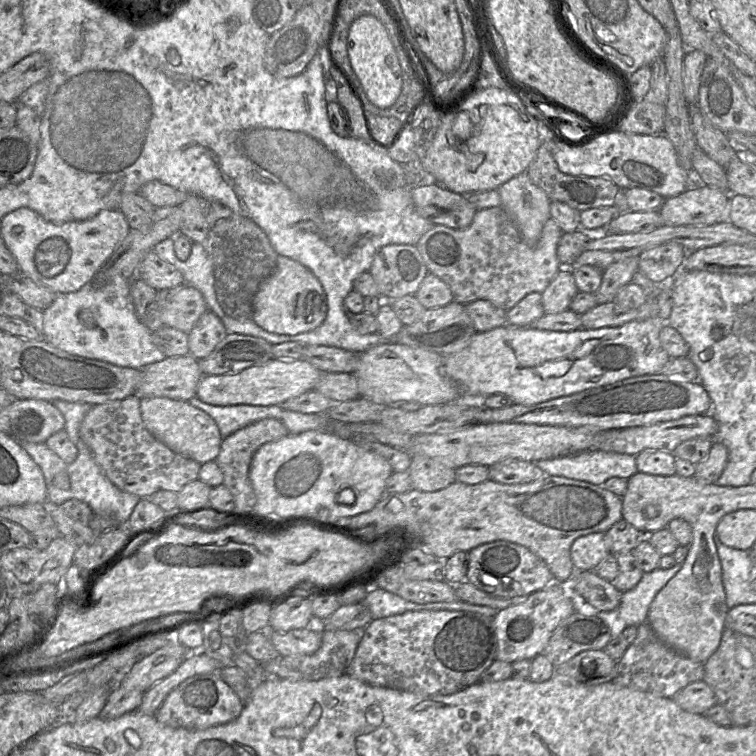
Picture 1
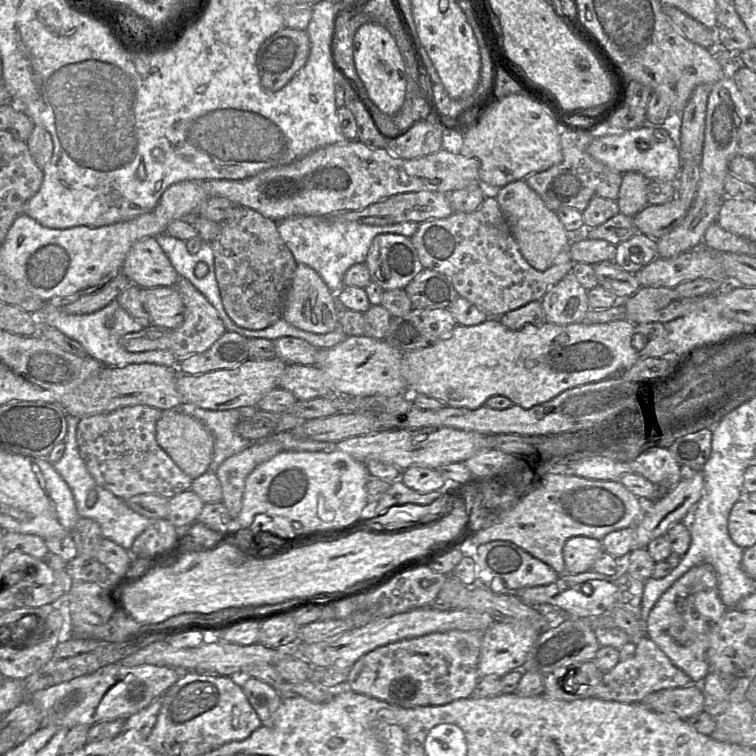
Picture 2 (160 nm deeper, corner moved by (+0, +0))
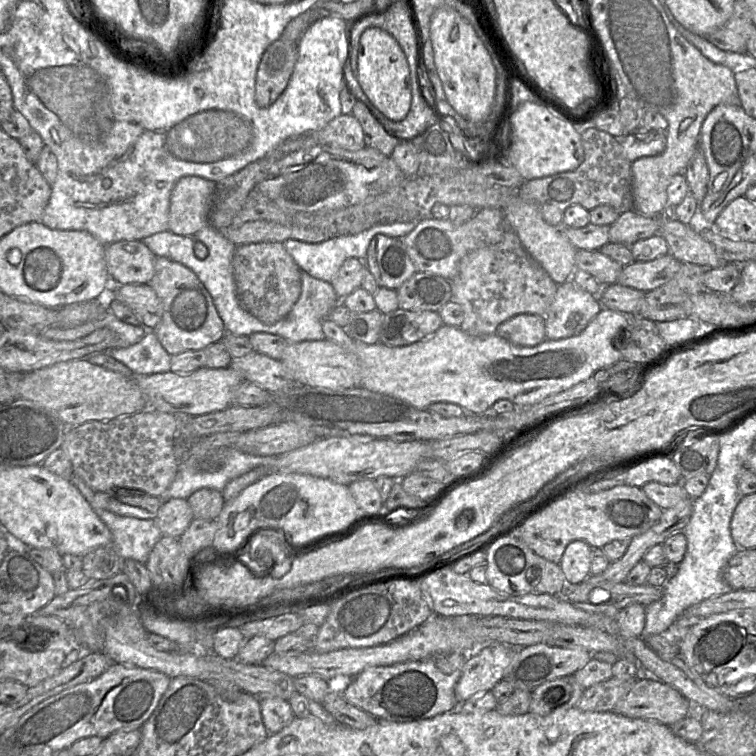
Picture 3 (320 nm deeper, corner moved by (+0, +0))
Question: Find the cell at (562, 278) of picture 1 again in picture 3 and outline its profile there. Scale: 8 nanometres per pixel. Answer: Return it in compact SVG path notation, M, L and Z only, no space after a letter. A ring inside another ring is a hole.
M571 279L558 285L554 300L544 316L546 338L559 340L580 334L601 310L598 297L581 289Z

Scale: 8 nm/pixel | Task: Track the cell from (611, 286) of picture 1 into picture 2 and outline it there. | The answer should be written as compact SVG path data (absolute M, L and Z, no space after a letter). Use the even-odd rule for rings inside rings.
M638 232L616 245L613 262L626 272L635 274L657 257L657 240Z

